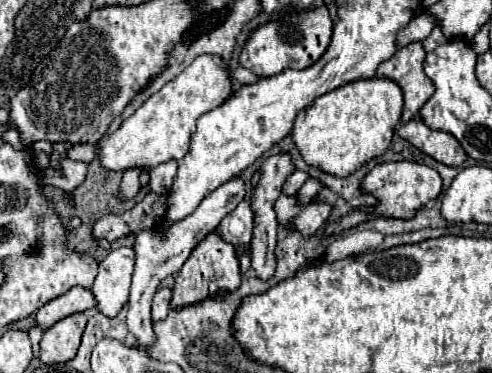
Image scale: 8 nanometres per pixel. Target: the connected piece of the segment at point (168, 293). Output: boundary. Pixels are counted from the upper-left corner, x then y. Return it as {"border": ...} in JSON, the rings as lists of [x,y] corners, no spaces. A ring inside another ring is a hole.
{"border":[[[160,288],[154,294],[154,302],[152,302],[152,320],[164,320],[168,310],[170,310],[170,300],[172,300],[172,290],[170,288]]]}

